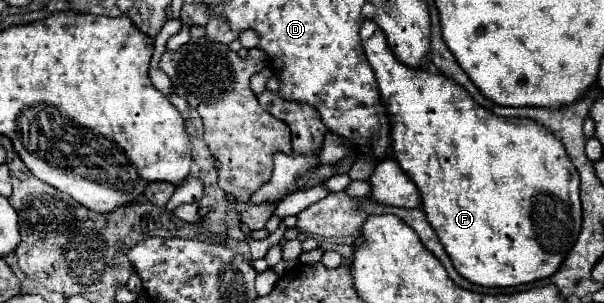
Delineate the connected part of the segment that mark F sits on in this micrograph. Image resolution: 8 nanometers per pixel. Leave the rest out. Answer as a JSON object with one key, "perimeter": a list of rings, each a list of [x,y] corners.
{"perimeter":[[[366,21],[360,29],[360,37],[362,37],[362,45],[364,45],[364,53],[376,73],[376,81],[380,85],[382,91],[382,103],[388,111],[390,117],[390,129],[392,129],[392,157],[398,161],[398,165],[410,175],[410,179],[416,183],[420,195],[422,195],[422,207],[428,215],[428,221],[432,223],[434,231],[440,235],[440,243],[446,247],[452,265],[456,267],[456,271],[482,287],[514,287],[514,285],[522,285],[522,283],[532,283],[544,277],[552,277],[560,263],[566,259],[566,255],[570,253],[580,227],[582,227],[582,207],[580,207],[580,177],[572,175],[572,161],[568,159],[564,147],[560,147],[560,141],[550,133],[544,131],[542,127],[536,127],[530,119],[502,119],[496,117],[492,111],[482,109],[458,83],[452,83],[452,79],[446,79],[440,73],[432,73],[432,71],[412,71],[410,67],[402,67],[402,63],[392,57],[388,43],[384,39],[384,33],[380,31],[380,27],[374,21]]]}

